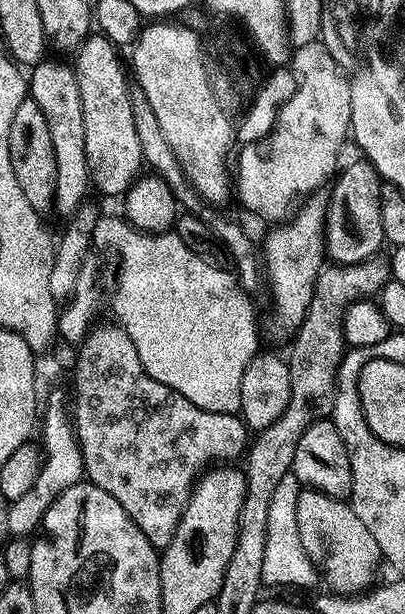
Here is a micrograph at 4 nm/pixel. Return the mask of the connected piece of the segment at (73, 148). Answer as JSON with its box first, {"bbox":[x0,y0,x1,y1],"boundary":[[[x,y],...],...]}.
{"bbox":[27,59,90,214],"boundary":[[[45,59],[31,66],[27,74],[30,100],[38,103],[42,116],[46,119],[46,127],[50,127],[50,143],[54,143],[54,163],[56,164],[56,199],[55,212],[73,214],[80,204],[85,202],[85,195],[90,190],[88,164],[86,163],[86,126],[82,120],[82,95],[78,95],[78,79],[75,68],[64,61]]]}

